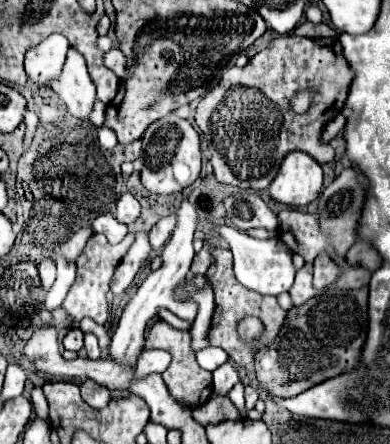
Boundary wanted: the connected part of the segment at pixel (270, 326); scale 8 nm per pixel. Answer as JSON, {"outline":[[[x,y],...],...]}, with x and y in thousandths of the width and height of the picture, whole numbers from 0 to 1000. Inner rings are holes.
{"outline":[[[551,556],[546,561],[546,597],[536,601],[531,610],[531,624],[536,633],[546,637],[546,651],[551,651],[551,705],[546,705],[546,727],[541,727],[541,741],[536,741],[536,773],[541,777],[556,777],[556,782],[572,782],[587,804],[613,822],[613,827],[633,827],[644,831],[649,827],[649,804],[654,795],[700,773],[705,759],[715,755],[715,745],[736,732],[736,700],[715,691],[710,682],[710,669],[695,669],[695,664],[664,664],[633,646],[618,646],[618,637],[603,628],[597,619],[597,583],[592,583],[592,565],[587,561],[567,561],[567,556]],[[628,714],[659,714],[669,718],[674,727],[674,750],[659,768],[649,773],[628,773],[618,768],[613,750],[608,750],[608,732],[618,718]]]}

